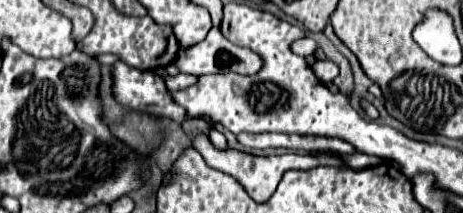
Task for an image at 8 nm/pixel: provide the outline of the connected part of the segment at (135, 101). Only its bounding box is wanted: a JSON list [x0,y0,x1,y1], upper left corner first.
[113,61,187,123]

